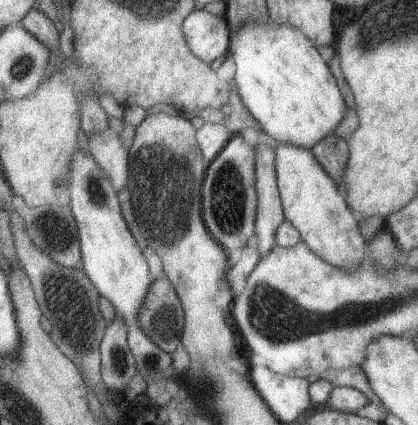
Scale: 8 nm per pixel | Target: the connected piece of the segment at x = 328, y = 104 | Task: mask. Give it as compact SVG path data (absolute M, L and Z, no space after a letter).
M269 17L267 22L257 20L244 22L237 27L235 39L237 41L230 52L230 58L235 65L233 80L246 107L247 117L258 120L261 129L278 143L287 142L310 149L334 132L339 122L344 120L347 105L330 67L302 30L288 23L275 23Z

